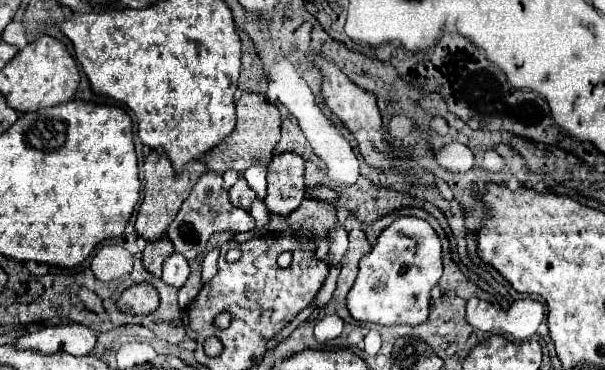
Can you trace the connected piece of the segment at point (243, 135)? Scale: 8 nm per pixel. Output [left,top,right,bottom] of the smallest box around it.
[205,93,281,173]

